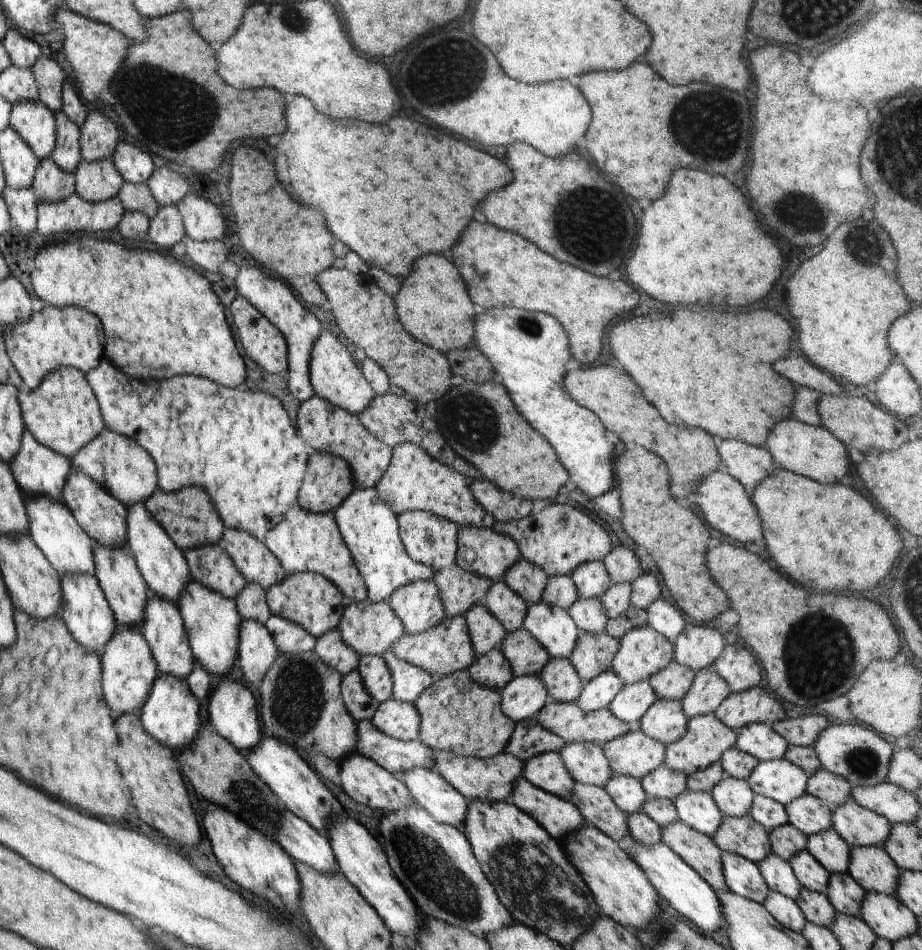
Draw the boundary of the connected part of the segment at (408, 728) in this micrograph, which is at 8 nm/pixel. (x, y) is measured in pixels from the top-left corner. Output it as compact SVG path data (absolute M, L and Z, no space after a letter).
M394 698L382 702L370 720L386 736L400 741L419 740L421 718L413 704Z

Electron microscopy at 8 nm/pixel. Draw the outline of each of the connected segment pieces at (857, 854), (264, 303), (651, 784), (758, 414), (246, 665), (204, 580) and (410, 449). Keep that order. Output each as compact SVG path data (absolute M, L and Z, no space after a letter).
M853 848L849 874L866 893L894 896L901 870L883 848Z
M238 264L240 274L235 279L237 293L248 300L277 330L284 336L287 346L287 362L290 377L288 378L288 388L290 394L298 399L300 403L306 402L315 396L310 383L310 360L312 360L312 348L314 342L320 338L322 327L316 316L309 312L300 304L300 299L291 288L288 288L280 279L267 276L256 266L244 266Z
M662 765L654 772L646 774L641 780L641 786L648 800L666 798L673 802L678 794L687 790L687 776L684 772L674 772L668 766Z
M676 308L672 314L658 312L616 324L610 332L610 344L618 362L642 388L646 400L658 408L662 418L670 425L698 426L720 438L734 438L756 447L765 447L772 426L793 414L796 385L772 370L772 364L788 354L792 334L792 326L780 314L768 310L732 314Z
M256 620L241 622L238 647L244 685L263 681L268 674L268 668L273 666L280 653L268 630Z
M198 546L194 550L183 552L186 558L192 582L206 586L208 590L236 600L246 588L247 582L236 570L228 554L218 546Z
M404 442L393 449L390 465L375 490L380 501L397 516L408 511L426 511L454 522L460 529L472 526L492 529L495 524L492 514L485 512L474 499L470 491L470 480L452 469L452 466L431 458L413 442Z

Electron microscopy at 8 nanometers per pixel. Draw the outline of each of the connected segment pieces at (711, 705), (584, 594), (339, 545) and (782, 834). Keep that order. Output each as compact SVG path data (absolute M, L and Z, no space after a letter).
M712 666L704 668L695 674L690 690L682 698L683 714L690 720L696 716L714 713L730 694L724 678L720 678Z
M602 561L584 562L571 574L577 596L588 600L601 597L613 586Z
M296 504L288 510L288 514L280 518L280 522L272 526L263 544L276 556L287 576L306 572L320 574L340 590L346 604L367 602L364 580L357 573L354 560L342 540L333 513L314 514Z
M792 824L770 831L769 838L772 853L786 862L789 862L796 854L807 850L807 837Z

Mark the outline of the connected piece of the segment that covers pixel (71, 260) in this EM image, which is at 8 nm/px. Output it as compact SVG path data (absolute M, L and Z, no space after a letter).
M80 238L44 246L35 258L31 273L33 292L52 306L80 306L92 310L108 330L108 358L136 380L170 378L176 374L196 374L224 386L238 386L244 376L244 360L226 324L224 308L212 292L208 280L190 266L148 250L132 250L110 240Z

